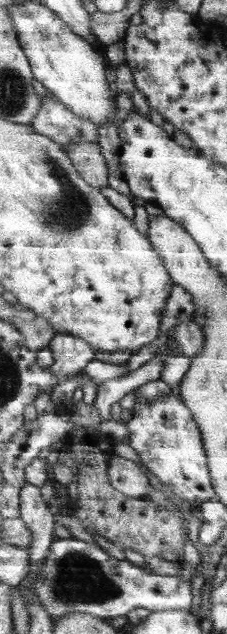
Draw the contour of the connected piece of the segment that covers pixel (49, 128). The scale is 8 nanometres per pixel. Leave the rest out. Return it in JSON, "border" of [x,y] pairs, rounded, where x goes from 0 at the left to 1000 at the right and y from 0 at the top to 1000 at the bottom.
{"border":[[[220,147],[185,158],[176,177],[137,196],[163,210],[198,211],[198,216],[229,218],[286,235],[322,221],[348,218],[432,226],[436,199],[348,185],[304,167]]]}

